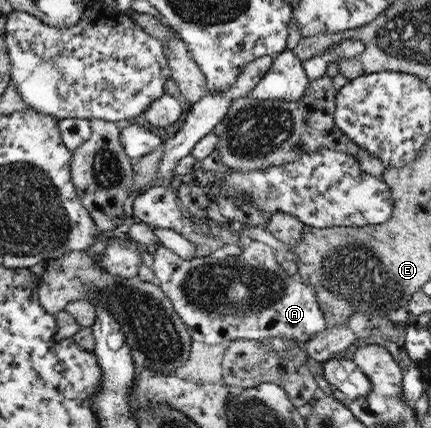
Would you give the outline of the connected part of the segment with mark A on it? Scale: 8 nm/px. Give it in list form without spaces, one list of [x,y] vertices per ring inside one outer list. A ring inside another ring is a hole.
[[[253,240],[235,257],[195,257],[184,261],[171,249],[156,245],[152,269],[160,289],[187,327],[191,339],[202,343],[229,343],[237,339],[285,337],[304,343],[326,328],[315,289],[296,282],[276,261],[272,247]]]

